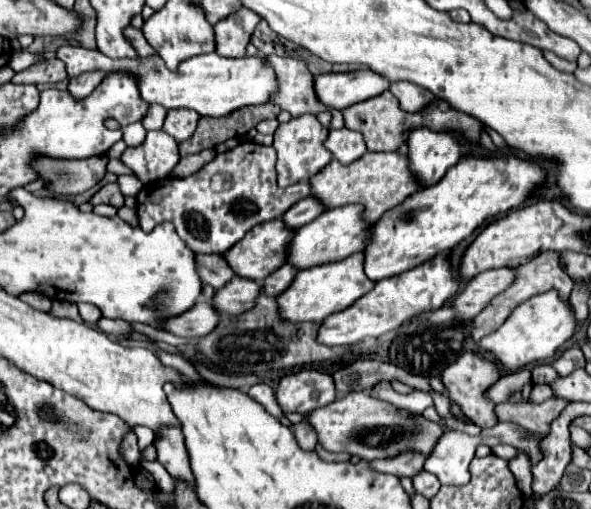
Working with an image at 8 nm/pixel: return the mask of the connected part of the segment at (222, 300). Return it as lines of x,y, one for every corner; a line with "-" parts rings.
238,277
234,283
228,283
222,291
216,291
212,303
220,315
242,315
254,307
256,297
262,293
262,285

